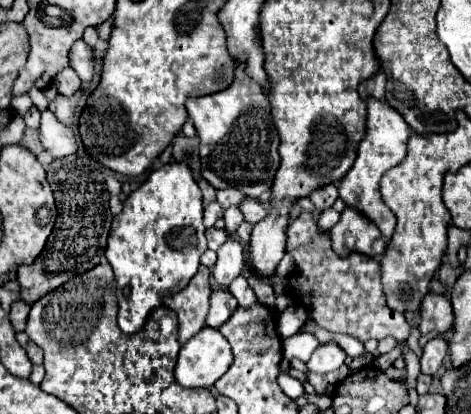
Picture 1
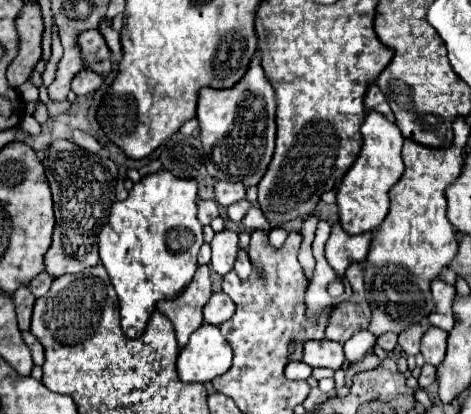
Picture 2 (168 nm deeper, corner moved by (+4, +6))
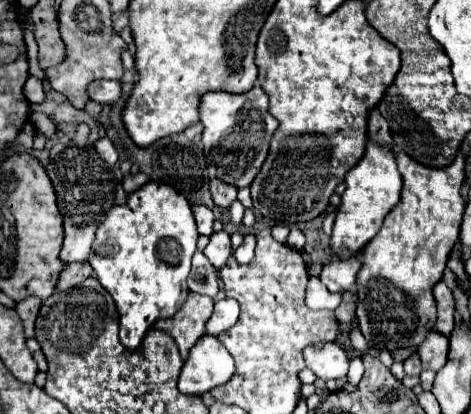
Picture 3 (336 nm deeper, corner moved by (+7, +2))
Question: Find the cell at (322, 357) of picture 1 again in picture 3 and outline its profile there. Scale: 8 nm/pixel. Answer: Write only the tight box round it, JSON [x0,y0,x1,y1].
[303,342,349,380]

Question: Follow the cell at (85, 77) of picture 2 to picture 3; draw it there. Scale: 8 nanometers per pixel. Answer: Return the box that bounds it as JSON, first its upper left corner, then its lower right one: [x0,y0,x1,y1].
[89,80,121,106]

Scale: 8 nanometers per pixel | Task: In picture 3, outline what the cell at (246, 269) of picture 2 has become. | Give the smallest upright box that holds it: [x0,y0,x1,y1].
[233,232,255,262]

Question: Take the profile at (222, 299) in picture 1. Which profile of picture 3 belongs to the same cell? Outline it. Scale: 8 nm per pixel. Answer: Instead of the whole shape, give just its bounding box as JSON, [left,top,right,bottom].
[207,298,239,336]

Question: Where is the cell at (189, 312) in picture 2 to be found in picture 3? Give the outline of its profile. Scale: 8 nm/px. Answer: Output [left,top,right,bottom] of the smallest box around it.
[153,292,213,360]

